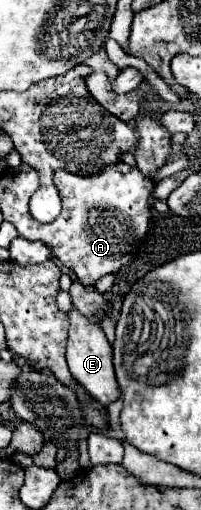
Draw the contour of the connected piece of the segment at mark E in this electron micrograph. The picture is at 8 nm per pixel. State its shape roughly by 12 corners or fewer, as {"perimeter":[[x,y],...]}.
{"perimeter":[[69,311],[67,363],[103,407],[121,391],[103,329]]}

